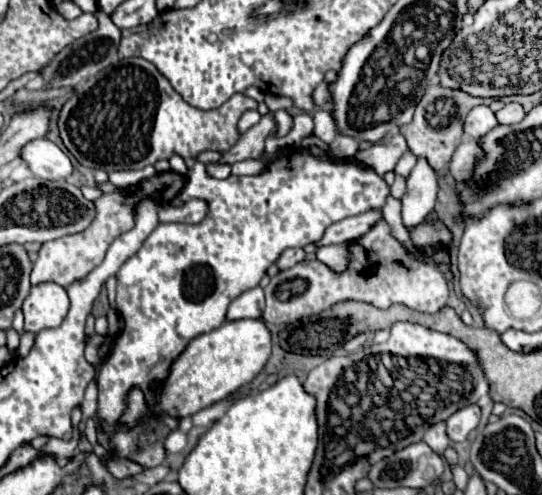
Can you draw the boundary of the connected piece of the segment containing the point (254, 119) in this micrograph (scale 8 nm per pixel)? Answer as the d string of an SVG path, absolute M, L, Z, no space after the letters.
M248 110L241 116L239 120L238 131L240 135L245 133L250 127L256 125L260 121L261 115L257 110Z

